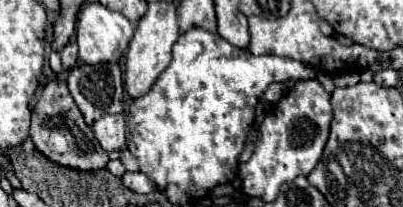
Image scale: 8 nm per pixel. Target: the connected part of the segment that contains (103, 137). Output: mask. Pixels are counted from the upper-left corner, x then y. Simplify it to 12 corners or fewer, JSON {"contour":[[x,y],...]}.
{"contour":[[105,114],[93,124],[105,152],[125,146],[123,114]]}

